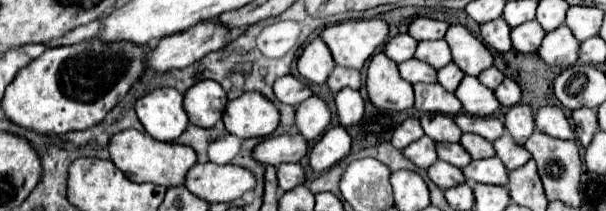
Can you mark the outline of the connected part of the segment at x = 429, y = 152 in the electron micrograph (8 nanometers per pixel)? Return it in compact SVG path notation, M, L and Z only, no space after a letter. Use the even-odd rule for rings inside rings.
M424 135L424 137L418 139L416 143L408 145L402 153L404 153L412 163L416 163L418 167L430 167L430 165L434 165L434 163L438 161L438 157L436 157L436 143L434 143L428 135Z

